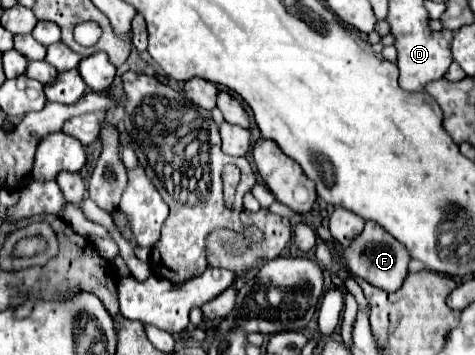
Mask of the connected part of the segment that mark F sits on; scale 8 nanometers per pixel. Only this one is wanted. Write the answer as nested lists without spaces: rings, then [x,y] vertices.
[[[366,222],[366,228],[364,232],[360,234],[360,238],[356,238],[346,250],[344,250],[344,256],[346,256],[346,262],[350,266],[350,270],[364,278],[366,282],[386,290],[386,292],[396,292],[406,274],[408,274],[408,262],[410,262],[410,256],[406,252],[406,248],[394,238],[390,236],[382,226],[374,224],[374,222]]]

